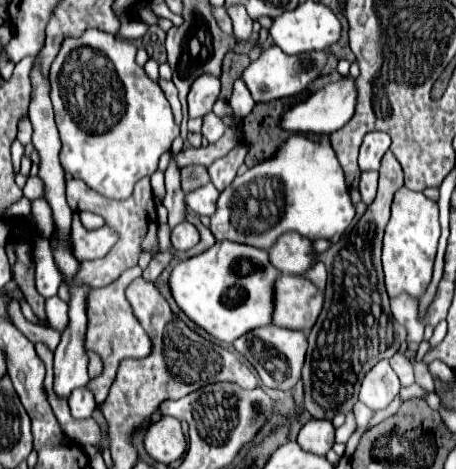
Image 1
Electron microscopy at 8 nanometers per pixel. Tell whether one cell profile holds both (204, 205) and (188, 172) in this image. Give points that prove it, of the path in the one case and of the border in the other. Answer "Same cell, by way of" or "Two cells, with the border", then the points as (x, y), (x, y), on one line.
Two cells, with the border (186, 192), (192, 191), (193, 189), (201, 188), (203, 185), (209, 184), (210, 182)

